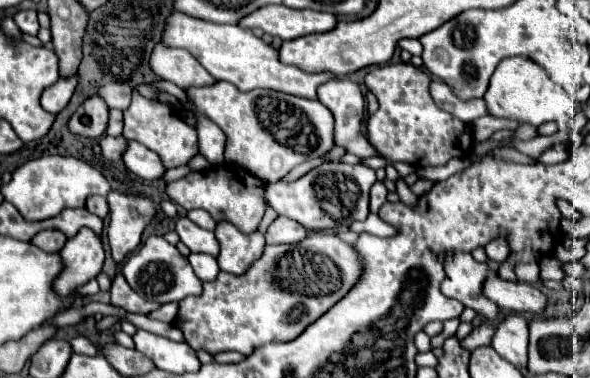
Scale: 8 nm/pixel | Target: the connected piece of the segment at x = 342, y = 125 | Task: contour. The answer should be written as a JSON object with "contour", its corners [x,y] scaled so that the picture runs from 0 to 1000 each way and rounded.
{"contour":[[[564,206],[537,233],[537,254],[568,307],[568,381],[585,386],[588,402],[605,407],[608,418],[636,413],[639,397],[608,354],[608,328],[619,296],[608,228],[588,206]]]}

